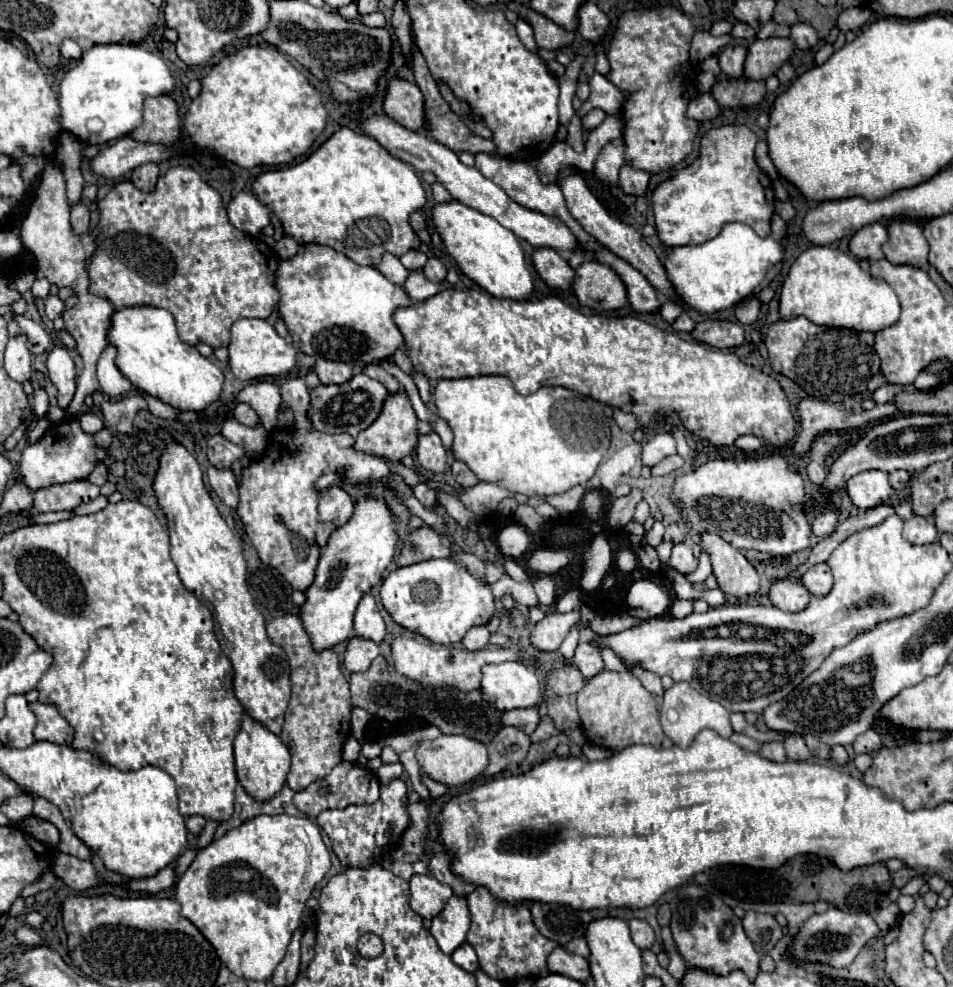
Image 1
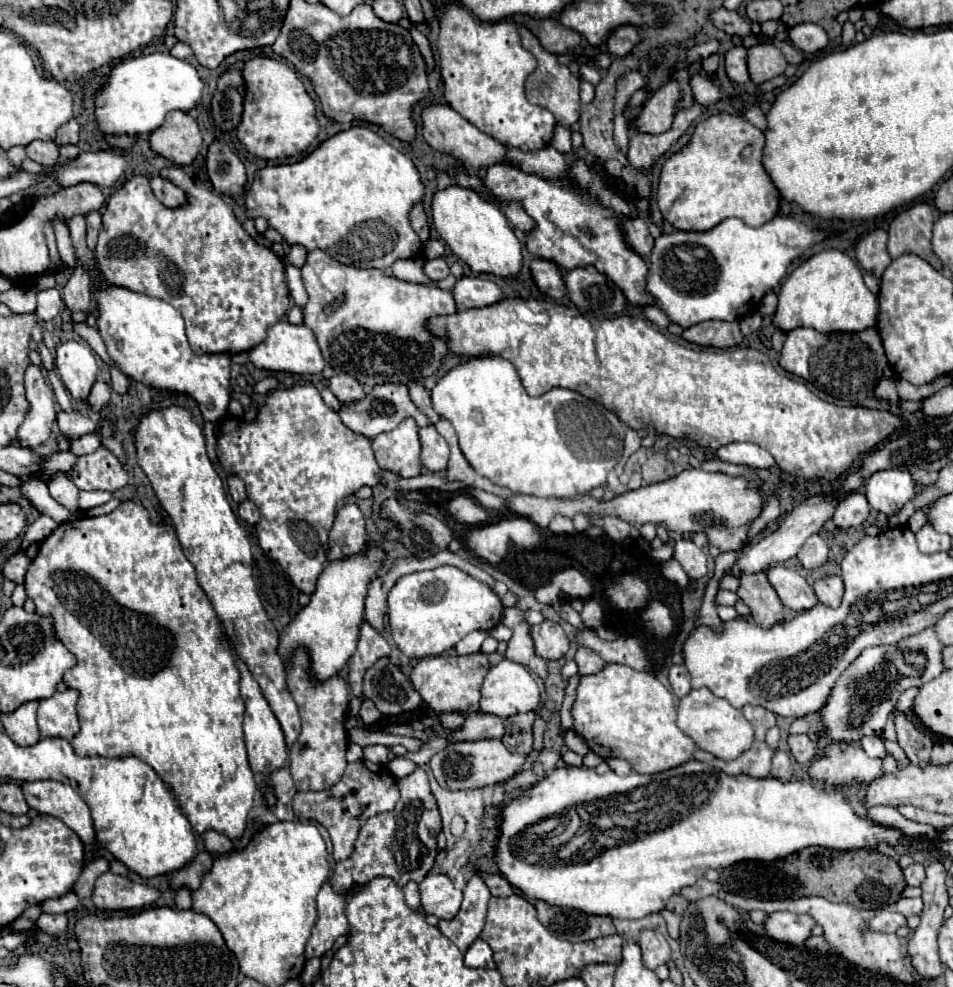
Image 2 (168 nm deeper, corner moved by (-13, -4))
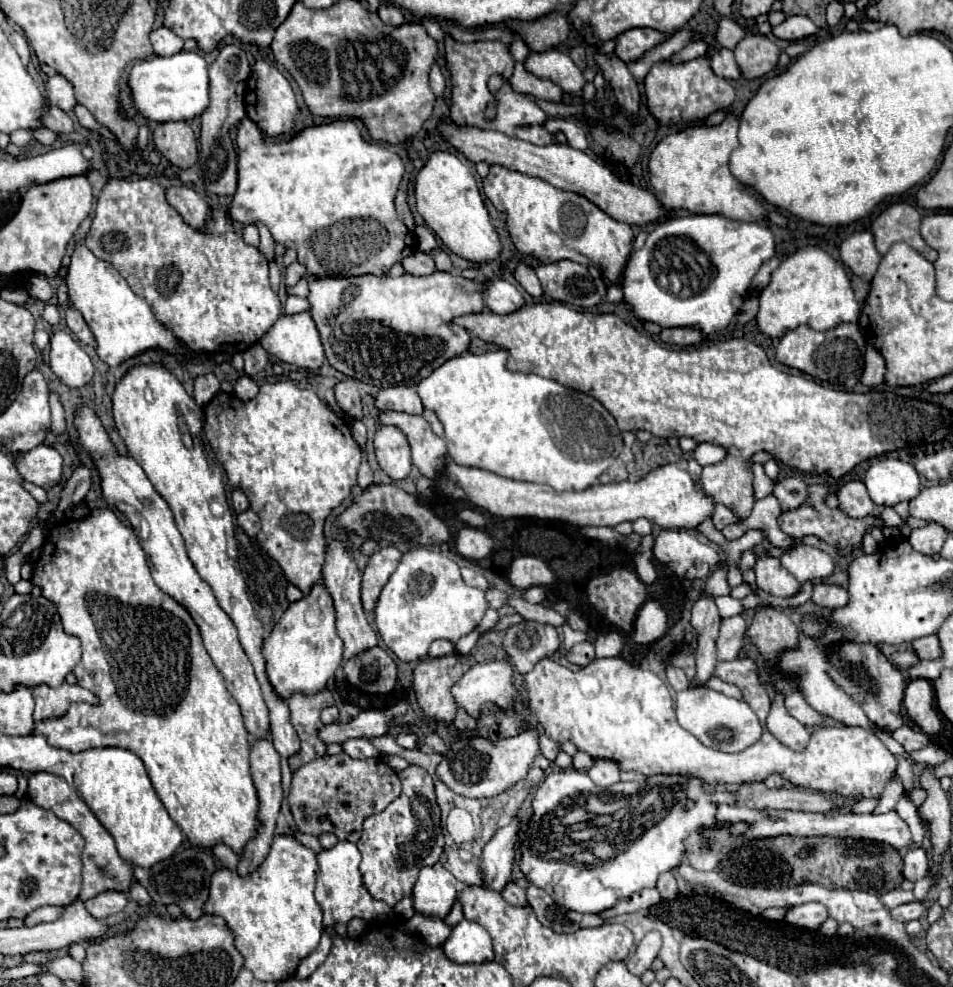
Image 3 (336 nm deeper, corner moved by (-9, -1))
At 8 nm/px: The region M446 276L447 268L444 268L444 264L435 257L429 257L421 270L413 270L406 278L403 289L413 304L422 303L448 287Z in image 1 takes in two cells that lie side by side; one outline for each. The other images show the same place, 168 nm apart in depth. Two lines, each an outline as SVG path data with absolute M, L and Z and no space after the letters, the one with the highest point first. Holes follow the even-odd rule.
M429 257L428 260L426 260L421 272L423 272L432 283L445 281L447 276L447 268L444 268L444 264L438 259L435 259L435 257Z
M413 270L413 273L406 278L403 289L415 304L416 302L427 301L427 299L434 297L439 291L443 291L447 287L446 280L440 283L432 283L421 270Z

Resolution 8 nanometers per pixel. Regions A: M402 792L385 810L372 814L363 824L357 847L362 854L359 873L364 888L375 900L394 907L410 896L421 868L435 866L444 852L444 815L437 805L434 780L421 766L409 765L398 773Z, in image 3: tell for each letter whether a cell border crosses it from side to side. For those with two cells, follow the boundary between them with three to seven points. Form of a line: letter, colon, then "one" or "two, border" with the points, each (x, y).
A: one

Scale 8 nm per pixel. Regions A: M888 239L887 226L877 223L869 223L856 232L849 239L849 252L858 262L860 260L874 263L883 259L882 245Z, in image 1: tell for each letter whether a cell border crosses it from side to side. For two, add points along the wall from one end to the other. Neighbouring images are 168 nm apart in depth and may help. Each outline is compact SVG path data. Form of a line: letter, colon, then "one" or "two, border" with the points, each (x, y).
A: one

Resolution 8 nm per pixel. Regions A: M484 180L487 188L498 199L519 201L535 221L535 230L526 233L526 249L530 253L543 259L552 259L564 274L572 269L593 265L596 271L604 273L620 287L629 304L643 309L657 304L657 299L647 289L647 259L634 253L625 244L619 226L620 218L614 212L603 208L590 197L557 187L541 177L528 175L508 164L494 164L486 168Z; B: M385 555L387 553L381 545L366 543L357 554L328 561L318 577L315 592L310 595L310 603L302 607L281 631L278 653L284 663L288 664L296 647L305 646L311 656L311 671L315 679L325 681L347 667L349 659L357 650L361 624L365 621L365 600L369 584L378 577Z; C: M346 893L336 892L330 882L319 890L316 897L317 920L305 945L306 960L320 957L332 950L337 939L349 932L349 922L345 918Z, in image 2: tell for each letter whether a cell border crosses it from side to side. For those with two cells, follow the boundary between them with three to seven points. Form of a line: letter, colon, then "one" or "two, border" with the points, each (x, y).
A: one
B: one
C: one

